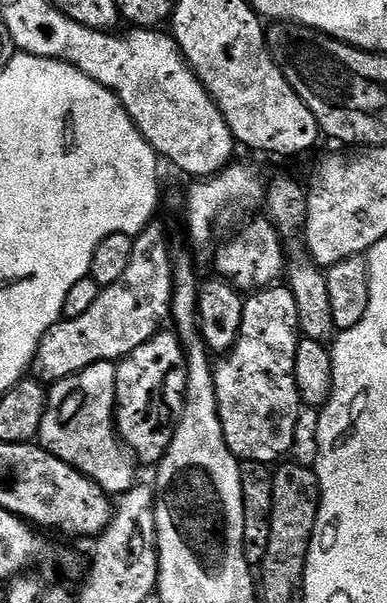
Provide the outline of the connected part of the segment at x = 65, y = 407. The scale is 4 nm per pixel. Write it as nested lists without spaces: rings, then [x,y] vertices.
[[[103,361],[94,363],[66,379],[55,382],[47,390],[48,405],[44,408],[42,415],[38,444],[47,453],[52,453],[66,464],[73,465],[79,473],[96,482],[103,492],[105,489],[108,493],[123,495],[129,493],[133,485],[137,484],[136,469],[138,470],[138,465],[118,436],[118,426],[115,422],[118,400],[117,376],[117,366],[111,361]]]

